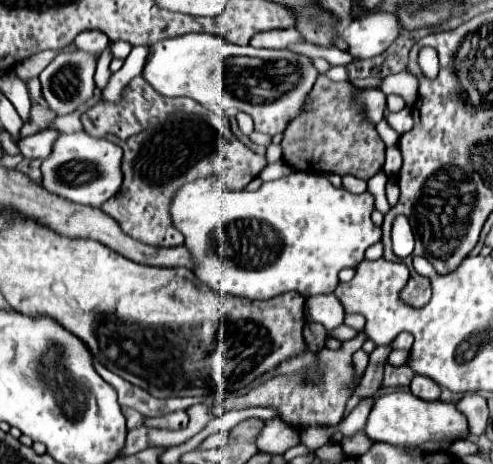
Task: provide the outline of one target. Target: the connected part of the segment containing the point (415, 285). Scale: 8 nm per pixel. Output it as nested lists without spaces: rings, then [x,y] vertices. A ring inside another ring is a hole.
[[[413,256],[403,258],[403,262],[405,262],[405,264],[409,266],[409,270],[411,270],[411,278],[409,278],[407,286],[401,290],[399,296],[400,299],[405,302],[405,304],[409,304],[411,308],[423,308],[423,306],[431,300],[431,282],[429,282],[429,278],[419,276],[419,274],[415,272],[415,268],[411,266],[411,258],[413,258]]]

